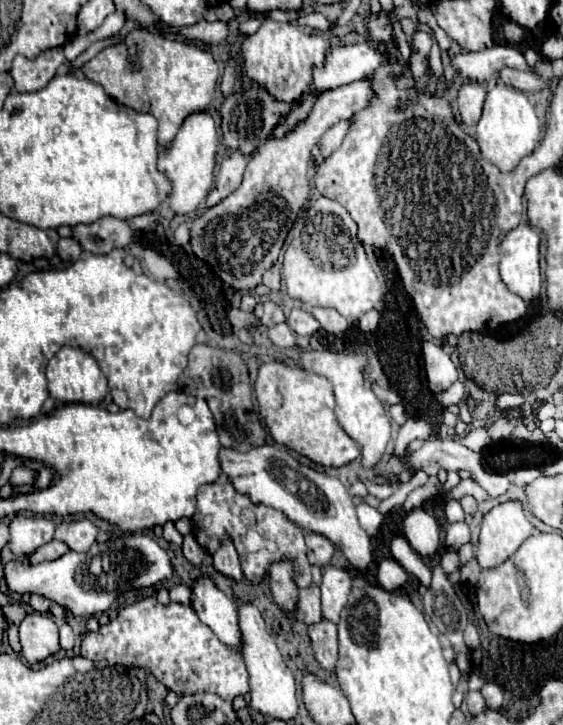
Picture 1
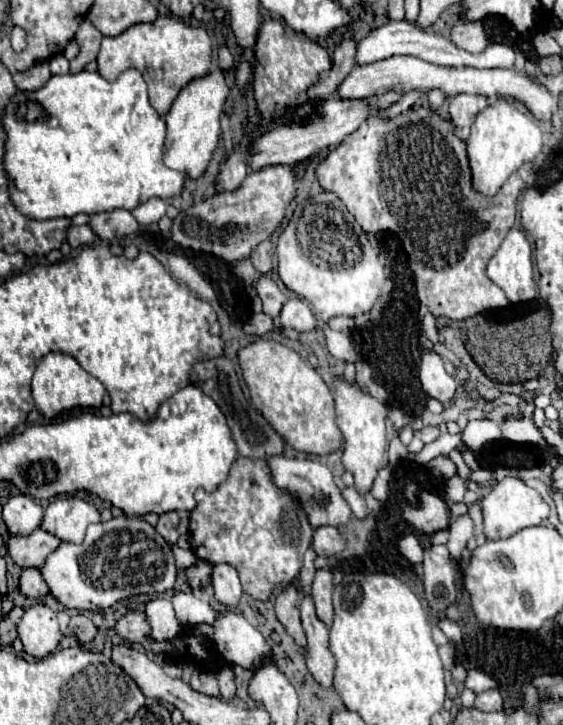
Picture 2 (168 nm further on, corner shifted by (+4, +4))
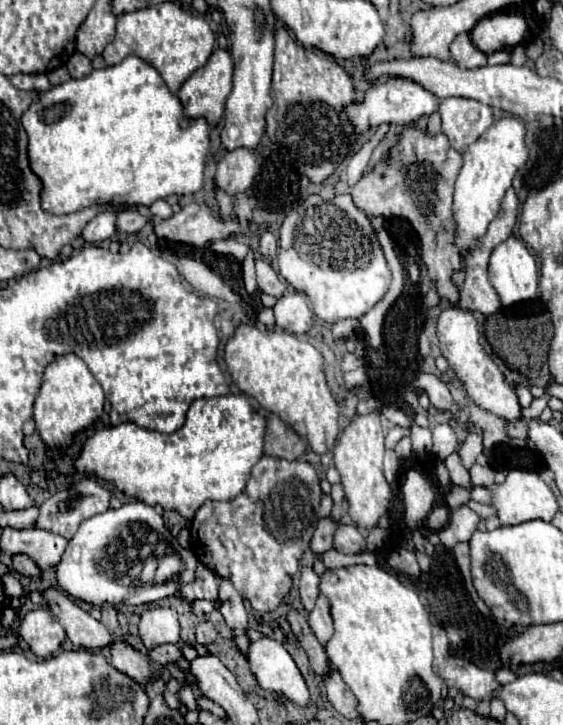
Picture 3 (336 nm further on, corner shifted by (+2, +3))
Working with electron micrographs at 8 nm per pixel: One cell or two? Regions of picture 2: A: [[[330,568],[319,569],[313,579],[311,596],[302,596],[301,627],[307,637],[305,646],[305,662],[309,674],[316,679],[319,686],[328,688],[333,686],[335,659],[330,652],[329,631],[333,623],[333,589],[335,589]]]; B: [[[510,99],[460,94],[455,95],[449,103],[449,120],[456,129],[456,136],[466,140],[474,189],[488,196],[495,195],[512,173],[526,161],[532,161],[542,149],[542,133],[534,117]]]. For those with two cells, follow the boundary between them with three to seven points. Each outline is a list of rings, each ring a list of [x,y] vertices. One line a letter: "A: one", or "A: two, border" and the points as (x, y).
A: two, border (311, 596), (315, 613), (330, 626)
B: two, border (490, 99), (488, 104), (474, 117), (467, 140)

